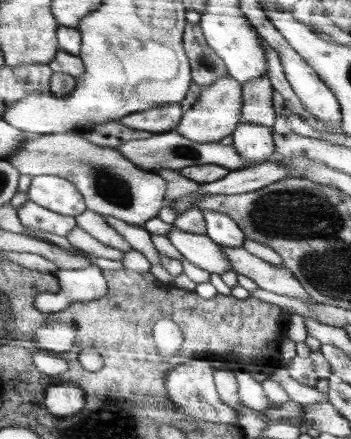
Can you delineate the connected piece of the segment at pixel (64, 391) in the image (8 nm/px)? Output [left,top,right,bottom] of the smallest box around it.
[45,383,85,416]

